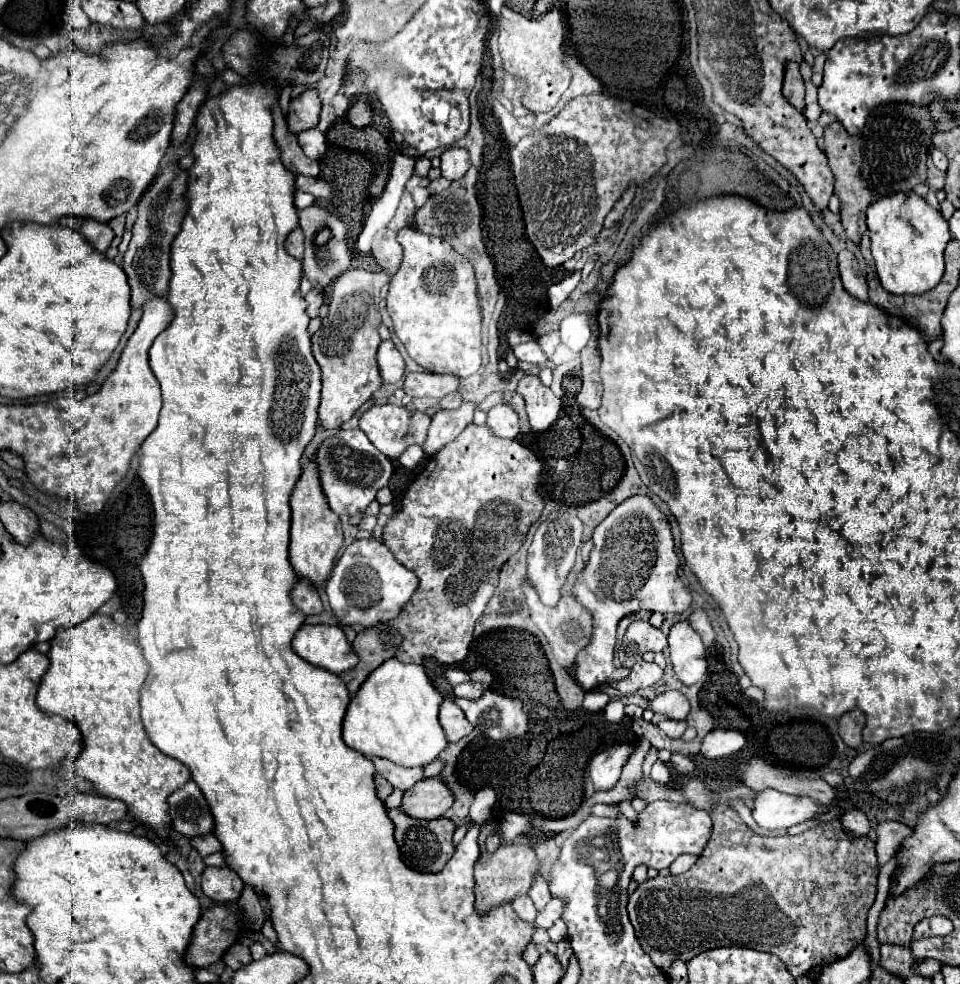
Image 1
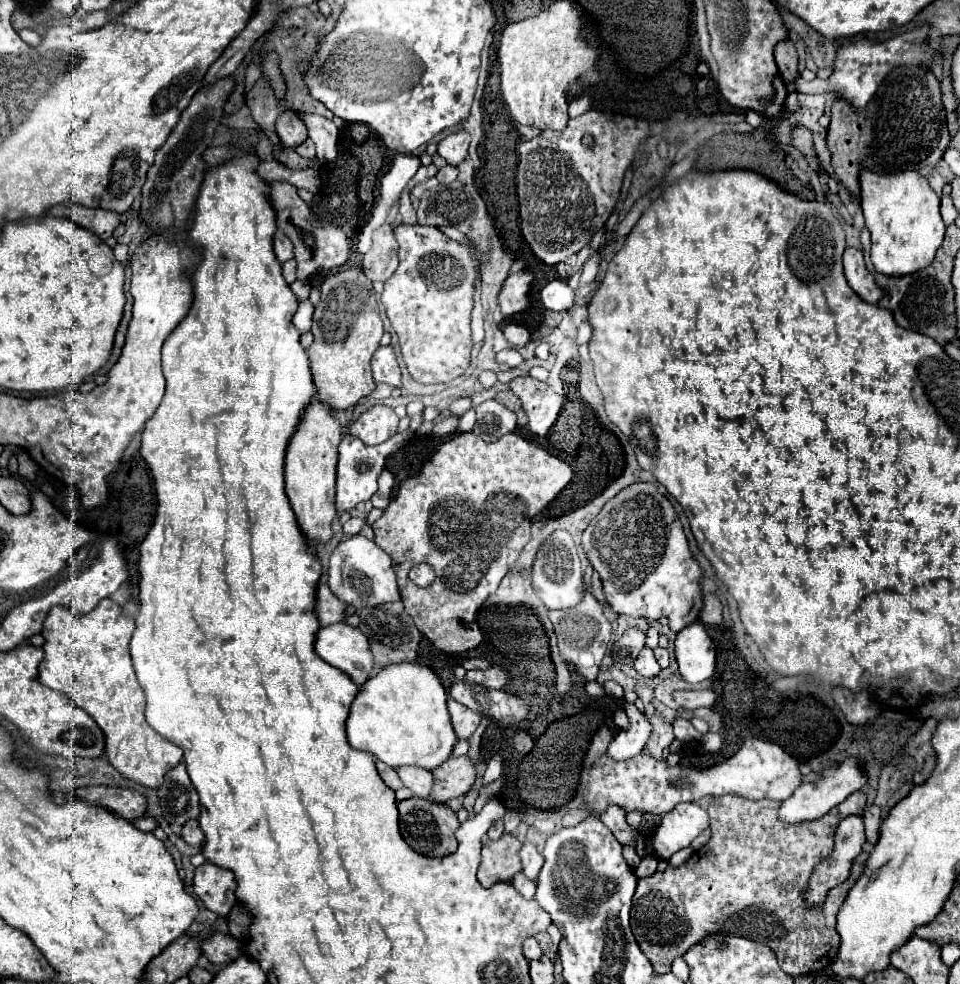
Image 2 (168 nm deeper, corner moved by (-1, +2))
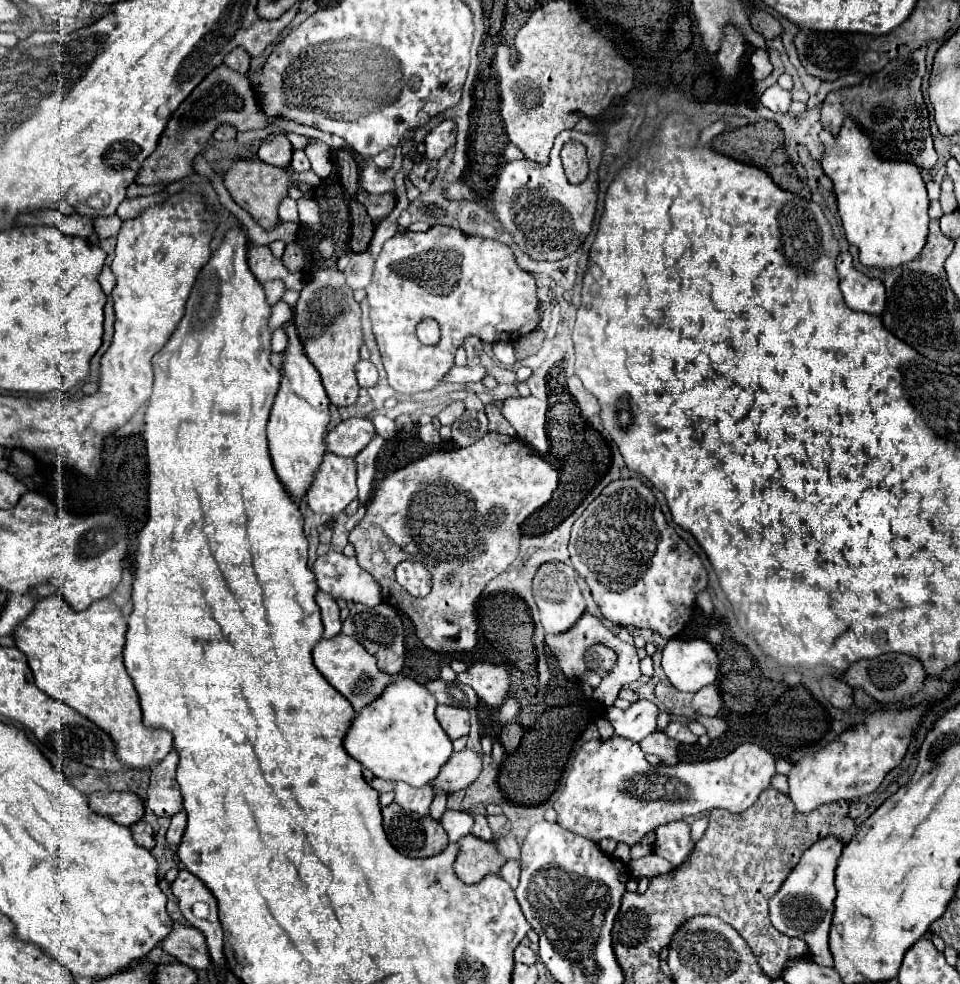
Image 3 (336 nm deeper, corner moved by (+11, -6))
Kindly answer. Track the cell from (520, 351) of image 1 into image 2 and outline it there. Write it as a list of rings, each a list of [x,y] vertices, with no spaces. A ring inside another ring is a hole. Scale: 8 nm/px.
[[[505,349],[505,351],[499,351],[499,353],[495,355],[495,361],[497,361],[497,363],[505,363],[505,365],[509,365],[509,367],[519,367],[519,365],[523,363],[523,357],[521,357],[521,353],[515,351],[515,349]]]

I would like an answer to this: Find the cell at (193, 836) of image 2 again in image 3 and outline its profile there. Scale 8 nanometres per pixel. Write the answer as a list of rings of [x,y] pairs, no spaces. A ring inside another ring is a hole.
[[[181,811],[181,813],[177,813],[177,815],[171,817],[171,825],[169,825],[167,835],[165,835],[167,845],[175,849],[181,843],[183,833],[185,833],[185,811]]]

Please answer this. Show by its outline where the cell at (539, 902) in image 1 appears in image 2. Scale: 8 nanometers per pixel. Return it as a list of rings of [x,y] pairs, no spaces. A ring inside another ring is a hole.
[[[525,841],[523,847],[521,847],[521,851],[519,851],[519,857],[523,861],[523,873],[529,879],[535,881],[537,875],[539,875],[539,871],[541,871],[541,867],[543,867],[543,855],[529,841]]]

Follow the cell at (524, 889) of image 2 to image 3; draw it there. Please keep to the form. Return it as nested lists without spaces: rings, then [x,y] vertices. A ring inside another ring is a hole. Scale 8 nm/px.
[[[507,861],[505,867],[501,869],[501,877],[511,885],[511,889],[517,889],[517,885],[519,885],[519,863]]]

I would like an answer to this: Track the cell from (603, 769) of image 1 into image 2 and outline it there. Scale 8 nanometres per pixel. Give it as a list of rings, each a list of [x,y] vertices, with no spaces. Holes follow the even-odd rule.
[[[623,701],[623,711],[627,713],[629,717],[629,723],[631,723],[631,729],[623,729],[617,733],[617,737],[611,741],[609,745],[609,755],[613,759],[631,759],[633,755],[641,753],[641,749],[645,747],[653,727],[651,727],[651,721],[647,717],[647,713],[639,711],[635,707],[635,703],[627,703]]]

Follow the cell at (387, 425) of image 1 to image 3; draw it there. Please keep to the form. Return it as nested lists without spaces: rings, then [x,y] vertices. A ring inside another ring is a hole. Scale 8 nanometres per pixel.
[[[355,417],[341,421],[335,429],[331,429],[331,433],[325,437],[325,443],[327,443],[327,451],[331,453],[355,457],[359,451],[363,451],[369,445],[369,441],[375,435],[377,431],[371,419]]]

